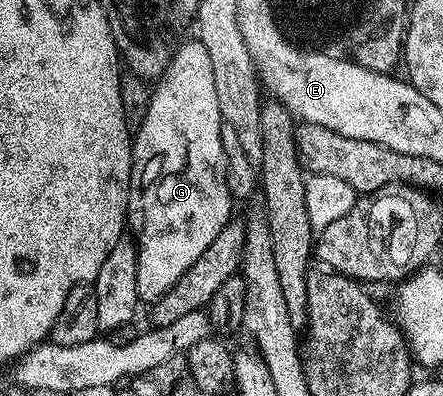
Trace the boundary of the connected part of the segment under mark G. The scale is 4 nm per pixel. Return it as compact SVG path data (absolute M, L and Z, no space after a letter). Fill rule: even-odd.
M193 39L193 41L183 42L179 47L176 46L173 49L173 57L169 60L168 67L151 90L150 107L148 107L145 117L139 122L141 130L138 133L136 130L135 136L132 138L133 170L129 180L129 215L127 218L128 228L131 231L133 228L134 235L132 234L132 236L135 238L137 247L137 274L135 275L137 295L142 302L146 301L146 303L159 300L163 295L167 295L167 291L171 291L175 287L175 283L179 283L183 274L201 258L203 251L207 251L207 247L211 247L211 243L215 243L219 231L223 231L225 224L234 216L233 208L235 208L234 199L229 194L229 188L225 182L225 156L223 155L223 139L221 138L223 122L219 111L219 98L215 95L215 75L211 72L211 59L207 55L207 47L203 47L201 40Z

